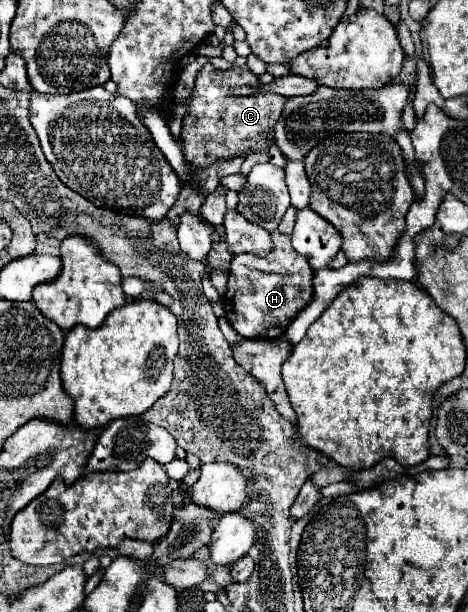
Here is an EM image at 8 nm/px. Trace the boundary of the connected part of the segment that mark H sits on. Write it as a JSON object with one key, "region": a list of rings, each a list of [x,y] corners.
{"region":[[[278,230],[271,233],[273,250],[265,258],[253,254],[237,254],[231,260],[229,290],[223,296],[225,318],[243,338],[279,338],[285,334],[289,322],[313,298],[313,270],[307,258],[295,254],[291,236]]]}

